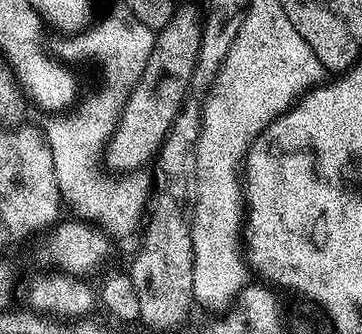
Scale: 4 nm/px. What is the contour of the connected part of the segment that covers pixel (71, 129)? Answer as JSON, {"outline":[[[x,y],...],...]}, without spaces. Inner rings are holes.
{"outline":[[[97,86],[93,91],[93,95],[86,96],[84,100],[81,98],[67,113],[49,114],[48,120],[42,123],[42,130],[48,138],[50,153],[54,157],[54,177],[58,181],[63,206],[67,210],[69,207],[72,210],[69,212],[75,218],[99,227],[109,236],[128,235],[136,226],[139,228],[145,218],[146,208],[150,203],[150,179],[140,169],[117,175],[106,170],[104,153],[109,141],[112,140],[112,135],[116,132],[116,126],[120,123],[122,101],[115,93],[108,91],[108,87]]]}

